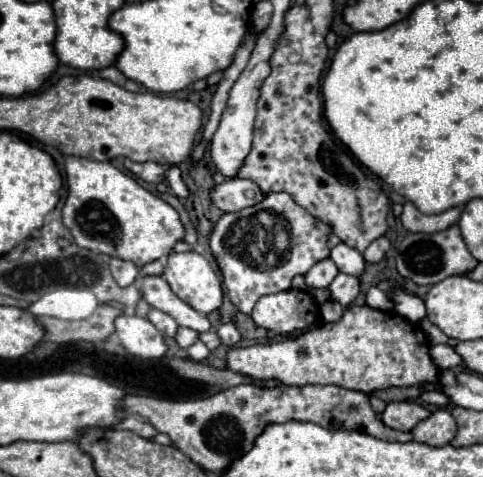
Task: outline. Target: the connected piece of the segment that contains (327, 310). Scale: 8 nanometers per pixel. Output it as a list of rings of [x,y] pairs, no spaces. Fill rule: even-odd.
[[[326,301],[322,307],[320,307],[320,317],[322,321],[330,323],[330,321],[338,321],[344,313],[344,307],[342,305],[336,305],[336,301]]]

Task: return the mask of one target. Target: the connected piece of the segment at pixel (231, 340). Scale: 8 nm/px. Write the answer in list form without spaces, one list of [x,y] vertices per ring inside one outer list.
[[[226,323],[218,329],[218,337],[220,341],[226,345],[226,347],[234,347],[238,341],[240,341],[240,333],[236,331],[234,323]]]

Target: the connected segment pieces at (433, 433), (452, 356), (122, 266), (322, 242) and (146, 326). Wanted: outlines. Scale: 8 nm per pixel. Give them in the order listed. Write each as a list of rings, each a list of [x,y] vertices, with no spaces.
[[[438,409],[428,419],[420,421],[412,429],[412,435],[414,435],[414,441],[418,441],[418,443],[442,447],[442,445],[448,445],[454,439],[456,421],[446,409]]]
[[[432,345],[432,359],[436,361],[436,365],[440,365],[440,369],[458,367],[464,361],[452,345]]]
[[[112,259],[110,261],[110,271],[112,271],[112,277],[116,279],[116,283],[120,287],[128,287],[134,283],[136,275],[138,275],[138,267],[128,263],[128,261],[120,261],[120,259]]]
[[[270,193],[260,205],[224,213],[210,235],[210,249],[236,309],[250,315],[260,297],[290,289],[294,275],[304,275],[314,263],[330,255],[326,247],[330,231],[328,225],[296,205],[288,193]]]
[[[120,315],[116,319],[116,335],[130,355],[142,359],[160,359],[168,351],[166,337],[146,317]]]

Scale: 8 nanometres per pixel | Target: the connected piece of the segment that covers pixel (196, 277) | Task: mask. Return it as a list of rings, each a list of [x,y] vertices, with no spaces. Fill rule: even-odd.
[[[196,251],[170,253],[164,279],[182,301],[200,313],[212,313],[222,305],[222,281]]]

